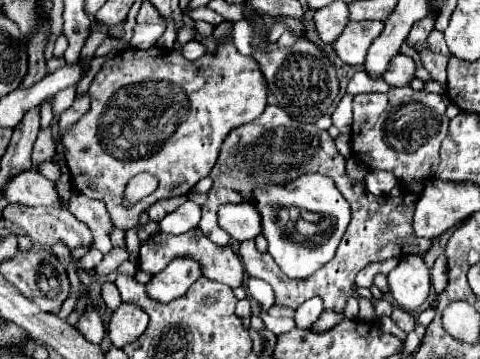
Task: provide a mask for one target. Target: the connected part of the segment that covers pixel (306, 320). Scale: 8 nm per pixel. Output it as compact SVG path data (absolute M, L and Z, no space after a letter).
M310 299L310 301L302 303L302 305L298 307L296 315L294 315L296 327L298 327L298 329L304 329L304 331L310 331L322 311L324 311L322 299Z

